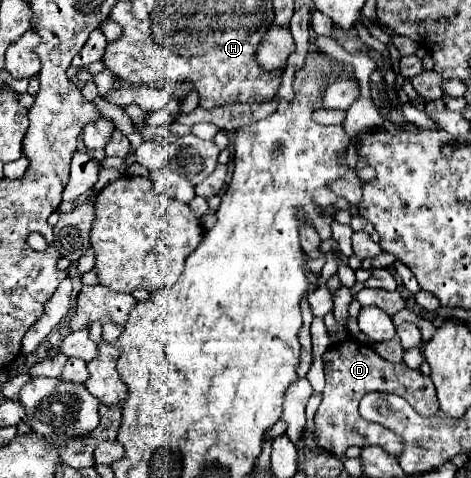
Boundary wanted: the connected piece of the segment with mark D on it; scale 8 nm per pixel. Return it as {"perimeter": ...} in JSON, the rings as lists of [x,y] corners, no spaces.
{"perimeter":[[[349,337],[345,341],[331,345],[323,353],[323,365],[325,365],[327,385],[323,389],[323,401],[315,413],[313,433],[317,437],[319,447],[337,455],[337,457],[343,457],[347,447],[351,447],[351,445],[357,445],[357,447],[379,445],[395,457],[401,455],[403,441],[399,439],[399,435],[395,435],[393,431],[389,431],[377,423],[363,421],[363,417],[359,415],[359,401],[369,391],[397,393],[419,415],[435,415],[439,411],[437,393],[435,393],[431,377],[423,377],[417,369],[409,369],[403,363],[395,365],[395,363],[381,359],[369,345],[357,341],[355,337]]]}

